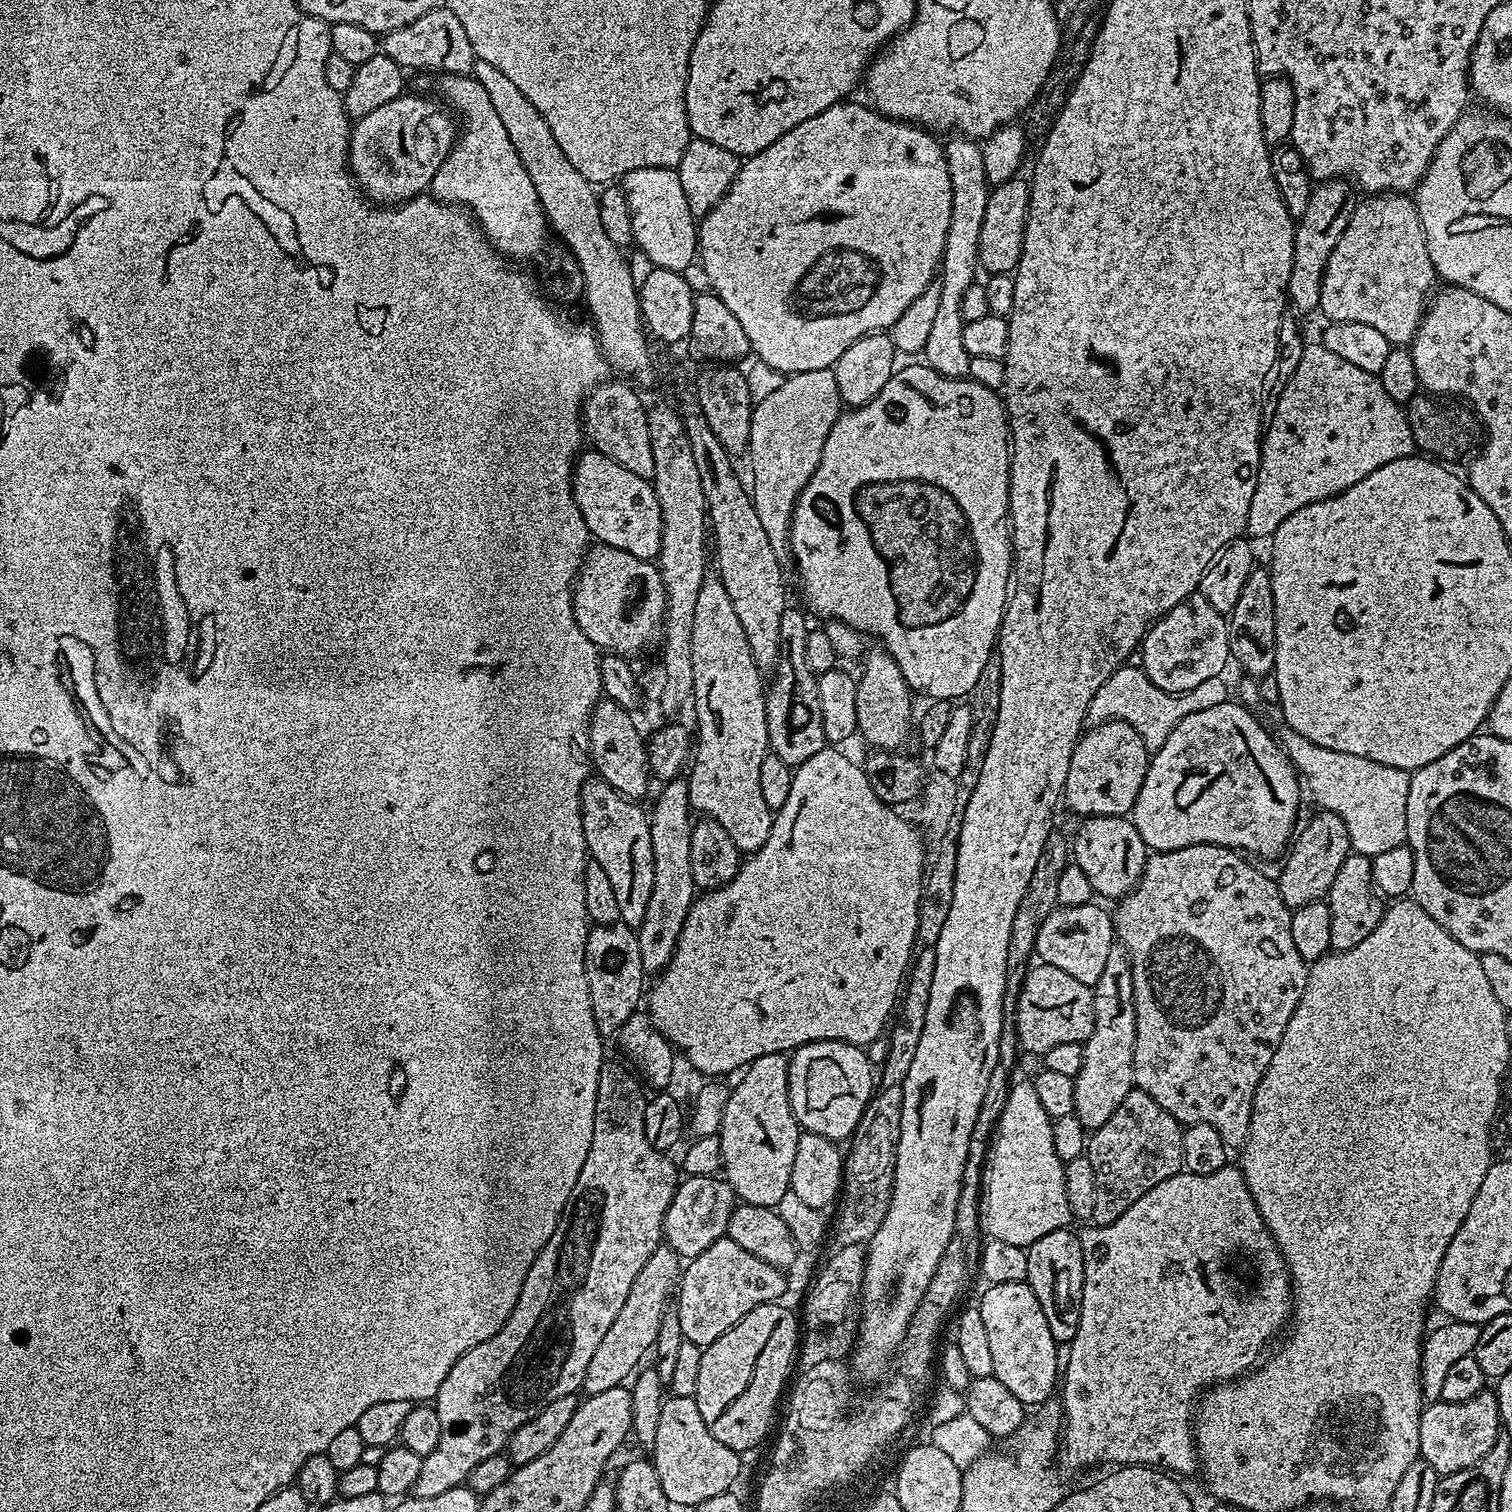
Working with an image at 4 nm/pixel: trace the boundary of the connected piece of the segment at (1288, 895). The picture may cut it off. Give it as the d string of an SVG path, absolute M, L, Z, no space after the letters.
M1327 810L1317 813L1305 828L1303 825L1299 829L1298 835L1291 841L1282 860L1284 865L1280 868L1280 876L1275 877L1278 890L1282 894L1282 902L1286 902L1289 910L1301 908L1315 900L1324 900L1338 870L1342 867L1342 862L1346 862L1346 858L1352 852L1346 822L1338 814Z

